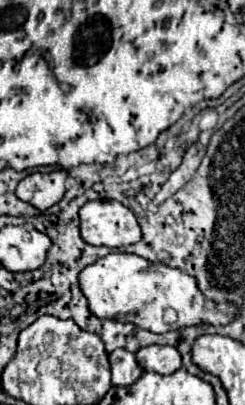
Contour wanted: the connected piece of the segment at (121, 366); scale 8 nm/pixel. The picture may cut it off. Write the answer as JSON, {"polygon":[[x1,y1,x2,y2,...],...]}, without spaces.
{"polygon":[[118,348,110,354,110,366,114,386,130,386,142,376,142,368,138,366,134,354,124,348]]}

